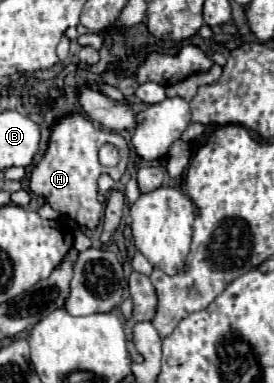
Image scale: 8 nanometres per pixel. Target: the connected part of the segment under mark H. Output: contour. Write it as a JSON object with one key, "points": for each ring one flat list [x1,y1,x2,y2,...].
{"points":[[71,115,61,119,51,131,47,153,31,173,31,193,45,197,47,203,57,213,67,215,69,219,77,221,81,227,95,229,103,215,103,205,97,201,97,177,103,173,103,165,99,163,97,153,99,153,99,147,105,143,113,143,119,149,119,155,121,155,119,163,115,167,105,169,111,175,111,179,119,181,129,161,127,141,113,131,103,131,95,127,89,119,81,115]]}

